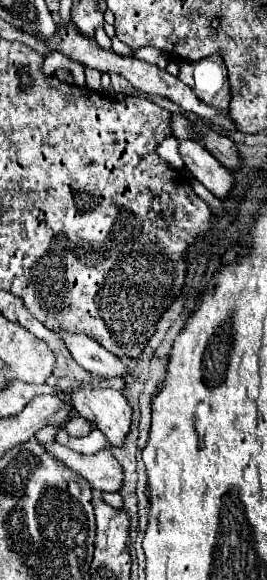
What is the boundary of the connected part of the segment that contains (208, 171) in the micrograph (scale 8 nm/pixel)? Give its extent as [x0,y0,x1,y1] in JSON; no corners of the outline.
[180,139,234,199]

